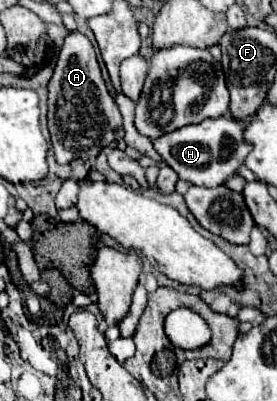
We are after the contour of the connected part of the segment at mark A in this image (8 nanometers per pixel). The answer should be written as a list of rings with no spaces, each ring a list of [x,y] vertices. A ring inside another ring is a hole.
[[[69,31],[59,53],[59,61],[49,83],[49,131],[57,163],[73,159],[89,161],[107,147],[107,139],[123,139],[123,121],[119,107],[107,91],[93,43],[79,31]]]

